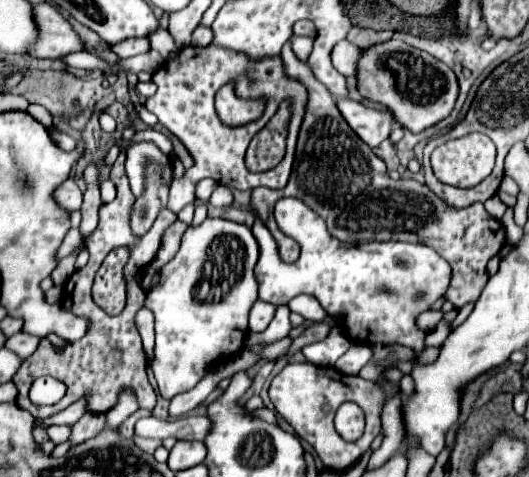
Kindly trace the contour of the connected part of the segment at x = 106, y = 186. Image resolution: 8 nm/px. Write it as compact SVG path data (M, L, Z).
M103 179L103 181L101 181L99 191L101 191L101 201L103 201L103 203L111 203L111 201L115 199L115 185L113 185L109 179Z

